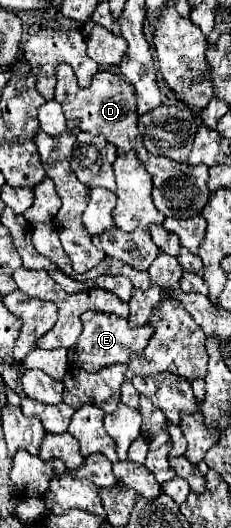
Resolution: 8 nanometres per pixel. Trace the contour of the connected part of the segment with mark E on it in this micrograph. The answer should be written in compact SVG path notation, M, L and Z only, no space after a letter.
M85 312L81 314L83 322L83 332L77 340L75 346L69 348L67 360L73 368L81 368L85 372L97 372L99 368L117 364L117 362L129 362L129 354L133 350L143 350L149 342L149 334L153 334L153 328L141 326L141 328L131 328L127 320L117 318L113 314L101 314L101 312Z

